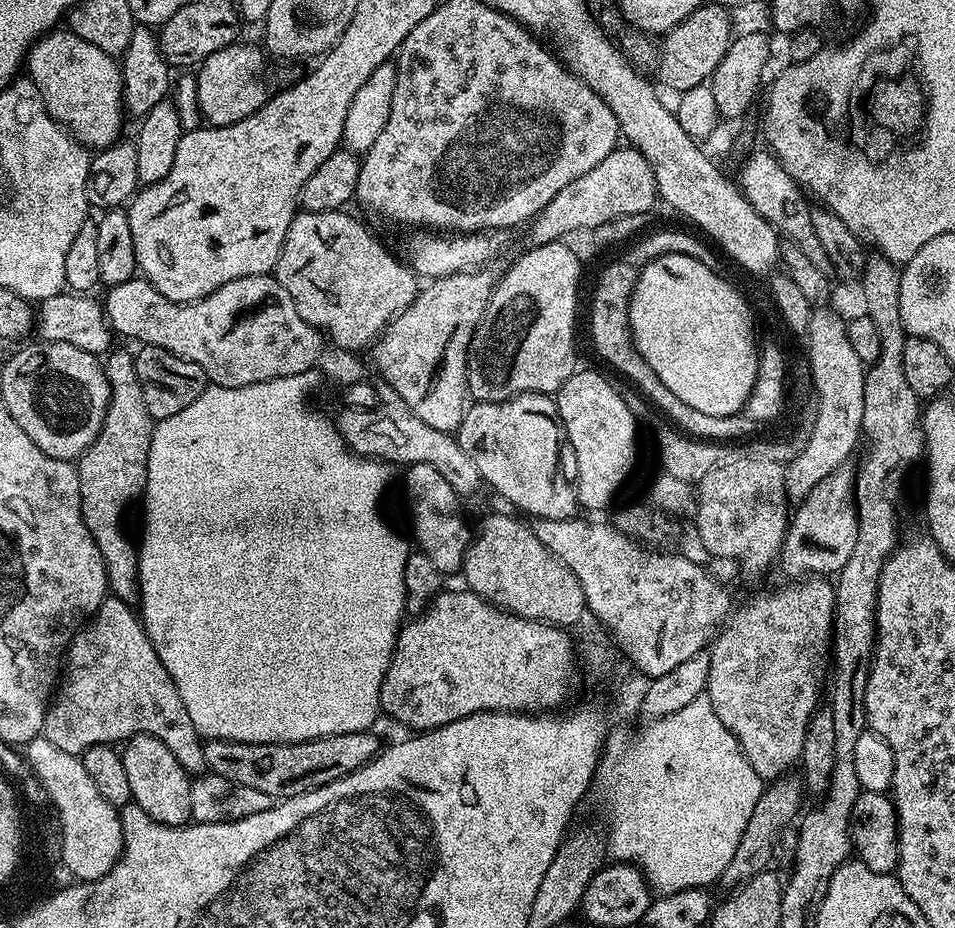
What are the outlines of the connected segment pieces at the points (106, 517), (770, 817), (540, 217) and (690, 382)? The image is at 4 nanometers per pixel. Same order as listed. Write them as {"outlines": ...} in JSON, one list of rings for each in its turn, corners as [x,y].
{"outlines":[[[[109,351],[103,361],[112,391],[106,418],[94,442],[78,457],[76,473],[86,530],[90,530],[94,546],[98,546],[104,559],[111,595],[132,602],[138,596],[138,548],[124,533],[124,515],[144,494],[154,421],[150,410],[146,410],[146,398],[142,398],[135,355],[116,351]]],[[[785,774],[771,781],[758,798],[758,806],[754,806],[754,814],[746,822],[746,830],[742,830],[742,838],[738,842],[738,850],[734,850],[734,858],[730,858],[730,866],[722,870],[719,878],[725,889],[731,890],[745,880],[754,878],[759,872],[769,871],[772,860],[772,850],[788,823],[795,821],[801,815],[800,799],[806,796],[806,789],[801,777],[796,774]]],[[[618,146],[598,166],[586,170],[574,182],[562,186],[554,198],[531,221],[533,245],[550,244],[561,238],[568,238],[571,232],[591,230],[610,222],[614,218],[622,218],[626,214],[651,213],[652,203],[657,203],[658,193],[654,170],[650,170],[650,162],[642,158],[642,154],[631,146]]],[[[664,253],[660,257],[648,261],[639,269],[636,277],[636,285],[632,291],[632,297],[628,303],[628,326],[632,329],[632,341],[640,351],[640,356],[658,374],[658,378],[666,386],[666,390],[672,391],[677,398],[682,398],[686,406],[694,406],[694,410],[702,410],[702,414],[714,414],[715,416],[734,416],[745,411],[747,398],[754,388],[755,376],[758,374],[759,358],[758,339],[752,329],[752,312],[744,301],[744,296],[728,280],[723,280],[715,267],[708,267],[698,258],[686,253]]]]}

